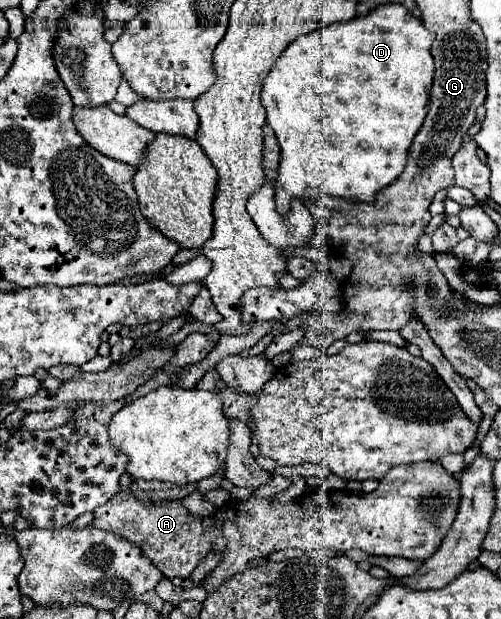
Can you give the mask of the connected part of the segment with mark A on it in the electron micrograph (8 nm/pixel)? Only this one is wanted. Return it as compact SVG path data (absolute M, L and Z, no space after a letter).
M414 462L402 464L392 468L380 482L378 488L370 494L352 494L346 490L308 490L300 498L292 502L278 502L274 498L256 498L250 496L248 500L236 500L234 504L228 502L226 506L218 508L210 518L212 522L206 526L204 520L196 514L190 514L182 502L178 500L164 500L164 502L142 502L134 496L132 490L120 488L114 498L94 510L94 528L108 530L118 534L130 542L134 542L144 556L166 576L166 578L188 578L190 572L210 554L222 554L222 562L204 578L206 594L212 594L224 580L230 576L240 574L240 570L250 568L250 562L256 558L264 558L272 552L286 550L286 548L300 548L306 552L330 548L336 552L346 552L350 548L360 548L374 556L402 556L402 558L428 558L440 546L442 538L448 534L460 506L460 482L454 474L442 468L440 462Z

